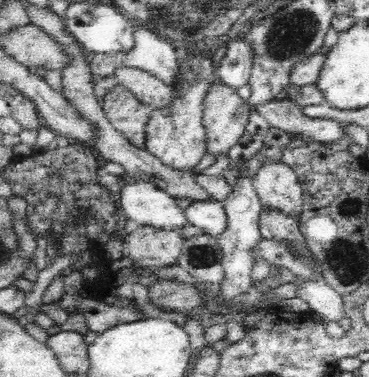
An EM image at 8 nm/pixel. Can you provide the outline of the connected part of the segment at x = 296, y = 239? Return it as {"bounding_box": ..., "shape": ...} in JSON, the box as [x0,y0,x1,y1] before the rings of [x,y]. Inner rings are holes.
{"bounding_box":[259,207,313,258],"shape":[[[267,207],[261,209],[259,217],[260,234],[262,239],[273,239],[285,241],[293,250],[299,251],[305,258],[313,254],[308,246],[304,235],[300,232],[300,223],[287,215],[281,215],[279,211],[268,210]]]}

